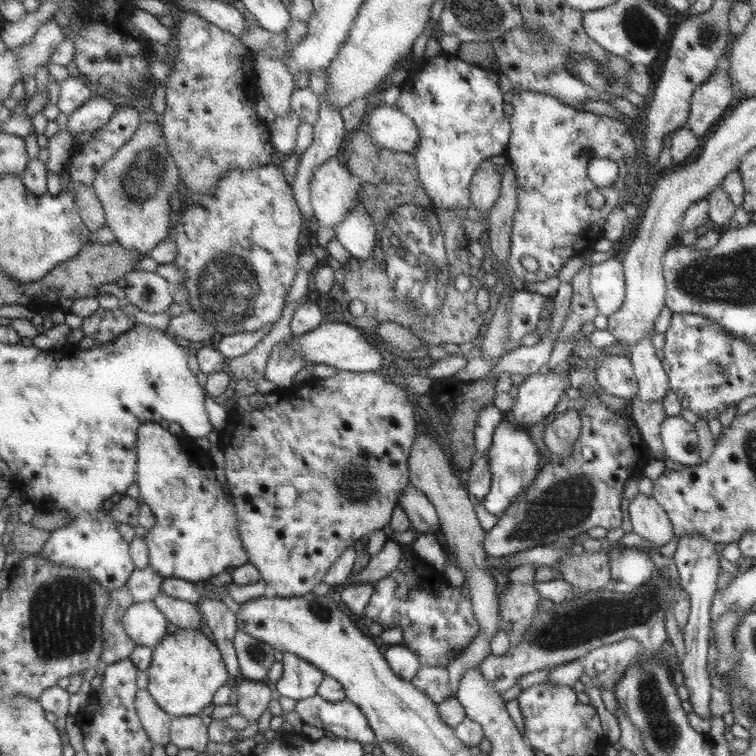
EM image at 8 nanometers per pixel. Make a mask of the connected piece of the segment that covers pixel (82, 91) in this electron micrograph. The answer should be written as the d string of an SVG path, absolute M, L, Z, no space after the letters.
M68 75L68 77L60 83L60 88L60 99L58 100L57 106L59 112L66 114L72 114L74 110L80 108L82 104L86 104L86 102L91 100L95 95L94 87L90 85L82 75Z

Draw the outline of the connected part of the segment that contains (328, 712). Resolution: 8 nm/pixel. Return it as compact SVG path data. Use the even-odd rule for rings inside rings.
M316 694L297 700L295 711L303 724L328 730L338 738L356 740L362 744L375 742L375 734L366 715L348 699L330 702Z

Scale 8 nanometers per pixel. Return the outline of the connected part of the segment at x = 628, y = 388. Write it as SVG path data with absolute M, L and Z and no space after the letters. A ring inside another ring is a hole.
M628 353L616 357L604 356L595 377L600 388L608 394L626 399L637 396L638 379Z

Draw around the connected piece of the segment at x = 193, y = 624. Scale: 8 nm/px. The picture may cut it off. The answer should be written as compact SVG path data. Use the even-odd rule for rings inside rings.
M161 590L152 602L164 613L164 616L180 629L201 630L202 619L195 603L172 598Z

